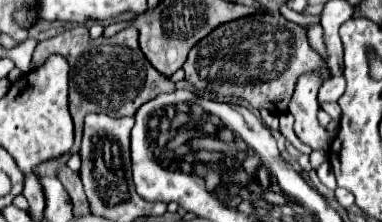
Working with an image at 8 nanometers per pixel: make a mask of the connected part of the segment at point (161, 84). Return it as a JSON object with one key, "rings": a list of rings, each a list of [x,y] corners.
{"rings":[[[77,26],[67,30],[55,38],[43,40],[37,44],[31,60],[31,68],[43,64],[49,54],[61,54],[67,58],[71,72],[69,72],[69,110],[75,122],[75,144],[71,154],[79,152],[81,138],[83,138],[83,118],[91,112],[103,112],[109,116],[133,116],[139,106],[149,102],[151,98],[173,92],[175,84],[169,82],[167,76],[159,74],[143,56],[137,44],[137,30],[133,26],[121,30],[111,38],[97,38],[91,40],[85,26]]]}

